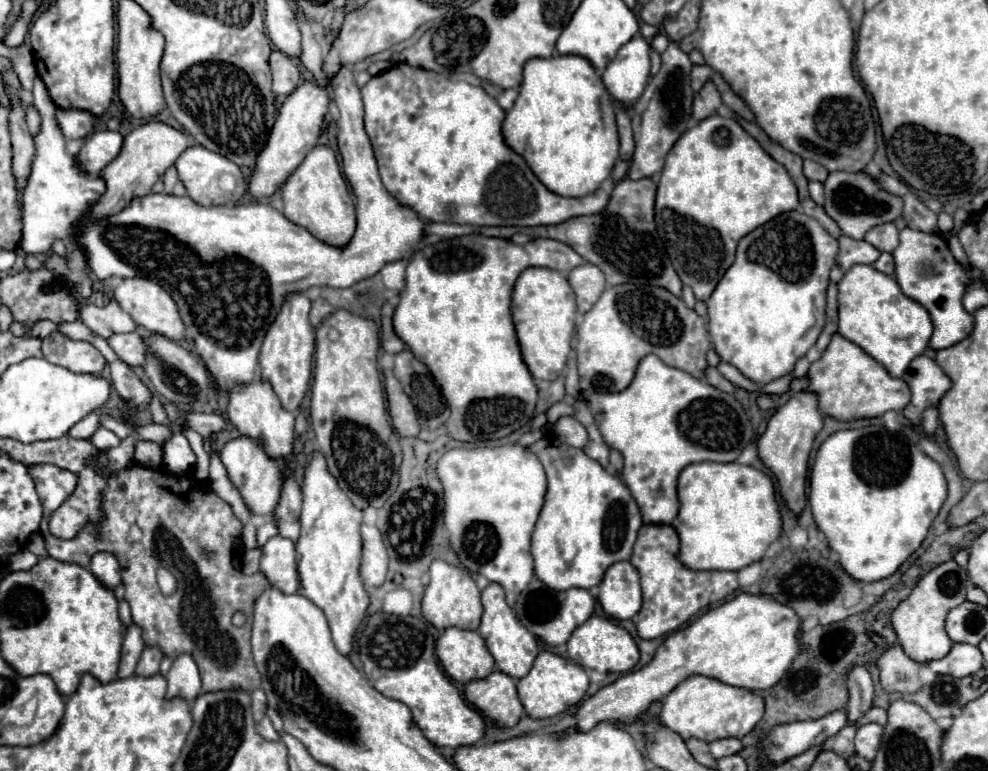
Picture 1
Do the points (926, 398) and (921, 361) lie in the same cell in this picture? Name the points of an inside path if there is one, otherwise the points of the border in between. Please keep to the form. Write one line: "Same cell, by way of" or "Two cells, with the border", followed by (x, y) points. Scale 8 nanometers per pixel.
Same cell, by way of (918, 390), (926, 381)

